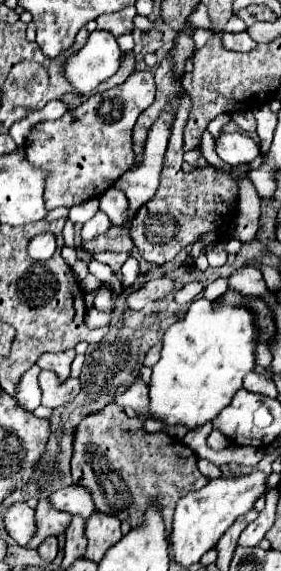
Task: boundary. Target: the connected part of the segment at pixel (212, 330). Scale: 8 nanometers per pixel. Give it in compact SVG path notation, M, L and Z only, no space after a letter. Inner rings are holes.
M196 298L184 320L174 322L164 334L162 358L152 366L150 376L150 418L160 420L164 426L184 426L188 432L212 422L232 396L242 388L244 374L254 370L254 346L258 328L254 314L244 306L218 306L206 298Z

